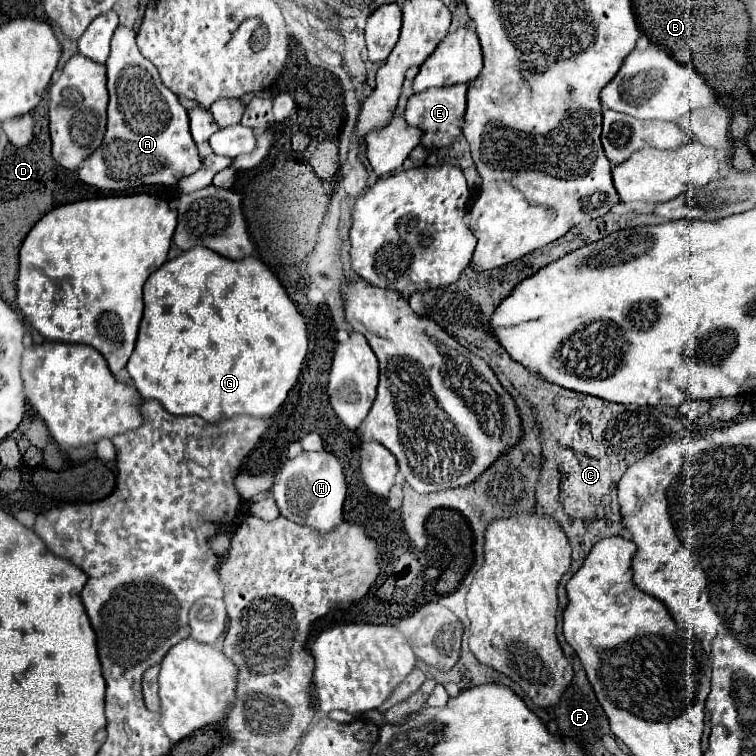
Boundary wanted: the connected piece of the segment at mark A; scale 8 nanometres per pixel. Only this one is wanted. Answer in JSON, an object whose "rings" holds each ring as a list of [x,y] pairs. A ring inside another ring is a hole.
{"rings":[[[117,27],[113,33],[111,55],[107,59],[107,89],[111,97],[107,109],[107,133],[103,145],[89,159],[85,159],[79,169],[79,179],[83,183],[107,191],[123,191],[139,185],[177,185],[179,179],[189,177],[201,169],[203,161],[189,133],[187,111],[179,103],[177,95],[163,85],[159,71],[139,53],[135,43],[135,31],[129,27]]]}

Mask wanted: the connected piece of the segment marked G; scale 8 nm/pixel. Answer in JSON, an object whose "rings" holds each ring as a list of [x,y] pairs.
{"rings":[[[193,247],[181,253],[179,257],[163,263],[153,275],[149,275],[143,291],[145,291],[145,313],[141,319],[141,329],[139,329],[135,351],[131,355],[131,361],[127,363],[127,371],[143,399],[159,401],[173,415],[199,415],[207,423],[217,423],[233,415],[253,415],[253,417],[263,417],[263,419],[275,415],[275,411],[287,399],[287,393],[291,391],[291,387],[295,385],[299,377],[303,359],[307,355],[307,331],[305,331],[305,321],[301,313],[297,311],[295,303],[289,299],[287,291],[283,289],[275,273],[261,259],[249,257],[249,259],[231,261],[231,259],[217,255],[215,251],[209,251],[207,247]]]}

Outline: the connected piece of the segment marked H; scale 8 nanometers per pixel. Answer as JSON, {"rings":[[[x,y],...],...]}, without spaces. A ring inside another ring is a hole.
{"rings":[[[327,451],[301,453],[295,459],[287,459],[281,465],[279,477],[273,485],[273,497],[281,515],[293,523],[311,527],[317,533],[333,531],[343,521],[343,501],[345,501],[345,477],[341,463]]]}

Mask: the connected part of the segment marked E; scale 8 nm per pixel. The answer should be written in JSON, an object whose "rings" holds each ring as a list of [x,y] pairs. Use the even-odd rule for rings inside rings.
{"rings":[[[459,83],[457,87],[439,87],[439,89],[429,89],[423,93],[415,93],[405,109],[405,119],[409,125],[417,125],[425,131],[423,135],[423,145],[427,149],[441,149],[445,145],[451,145],[455,137],[461,135],[461,125],[463,125],[463,115],[467,107],[467,87],[469,83]]]}

